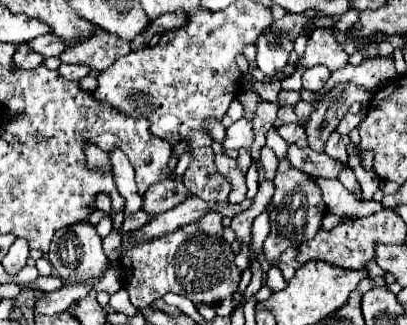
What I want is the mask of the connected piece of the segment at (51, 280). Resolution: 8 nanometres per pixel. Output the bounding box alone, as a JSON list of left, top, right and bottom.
[22,277,64,293]

